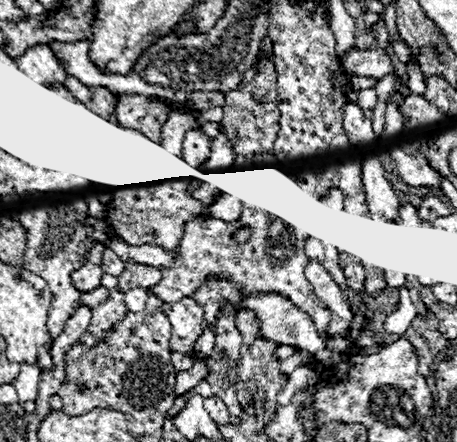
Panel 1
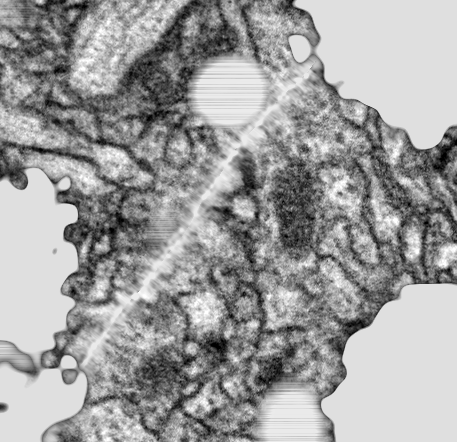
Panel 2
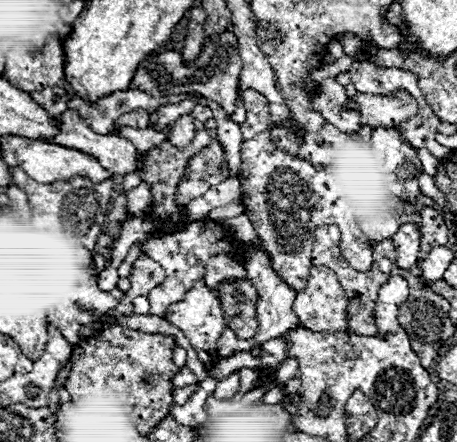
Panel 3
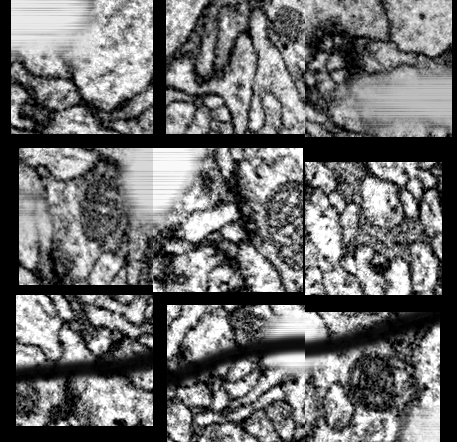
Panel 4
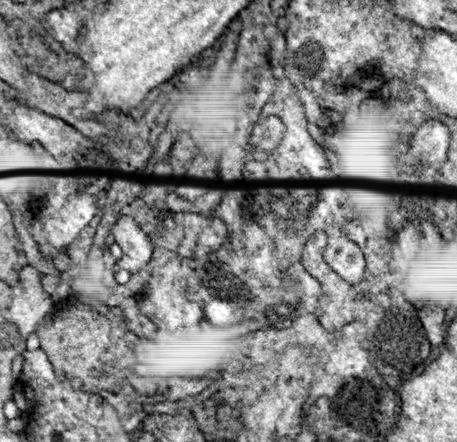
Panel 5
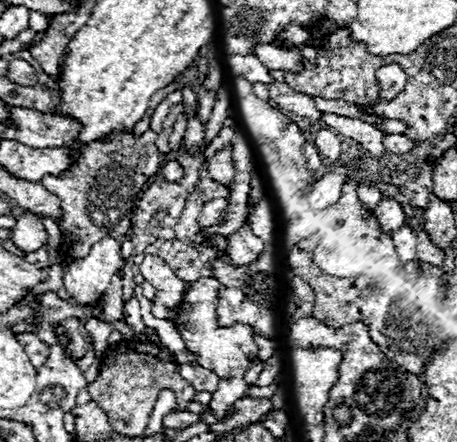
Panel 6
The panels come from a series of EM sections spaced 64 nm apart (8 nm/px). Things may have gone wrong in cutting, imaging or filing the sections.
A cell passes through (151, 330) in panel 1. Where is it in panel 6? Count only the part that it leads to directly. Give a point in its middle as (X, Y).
(133, 371)

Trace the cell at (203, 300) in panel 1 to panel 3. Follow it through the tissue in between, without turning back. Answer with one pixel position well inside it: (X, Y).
(221, 269)

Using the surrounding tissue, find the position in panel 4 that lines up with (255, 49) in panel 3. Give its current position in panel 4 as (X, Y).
(270, 44)

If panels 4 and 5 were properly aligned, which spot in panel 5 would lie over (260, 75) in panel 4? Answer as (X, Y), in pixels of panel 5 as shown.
(271, 100)

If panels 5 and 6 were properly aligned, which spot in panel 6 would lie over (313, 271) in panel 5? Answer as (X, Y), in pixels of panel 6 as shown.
(304, 276)

